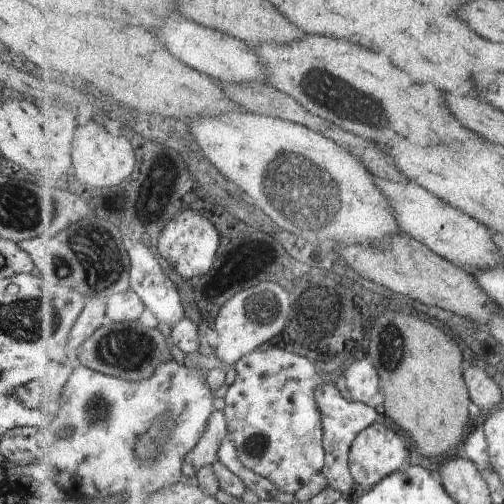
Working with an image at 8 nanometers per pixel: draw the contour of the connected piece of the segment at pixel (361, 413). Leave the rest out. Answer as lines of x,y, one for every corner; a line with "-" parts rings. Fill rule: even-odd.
319,384
316,390
316,399
321,409
324,426
324,447
326,450
325,466
321,470
324,478
329,481
333,488
337,488
337,493
347,496
355,490
356,478
353,476
352,464
350,462
350,452
357,435
373,422
379,420
381,416
377,410
365,402
351,399
345,400
335,384

